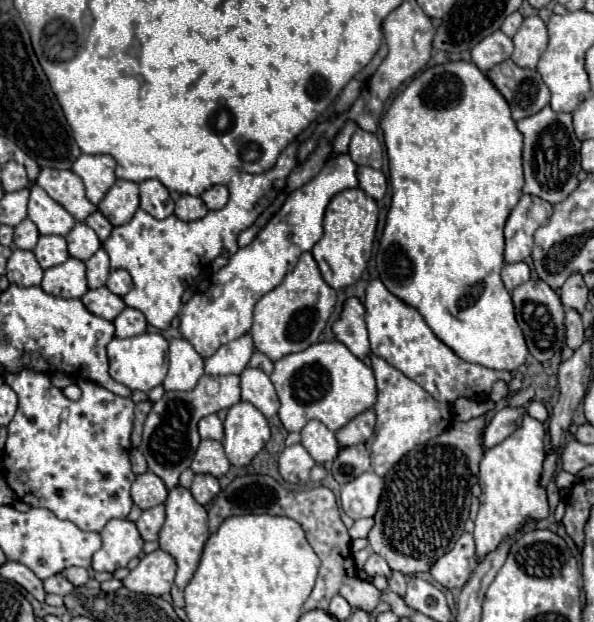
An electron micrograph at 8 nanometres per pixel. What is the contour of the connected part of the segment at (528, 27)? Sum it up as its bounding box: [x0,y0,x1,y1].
[512,16,548,68]

